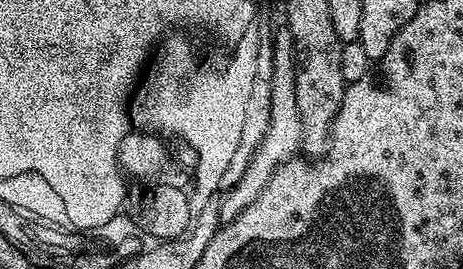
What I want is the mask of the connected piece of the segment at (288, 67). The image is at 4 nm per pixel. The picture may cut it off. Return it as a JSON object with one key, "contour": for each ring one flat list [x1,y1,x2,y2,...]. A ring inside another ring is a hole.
{"contour":[[288,36,275,37,273,39,274,55,272,56,271,78,271,114,268,120,267,131,260,140,255,154,251,156,250,163,234,186,227,193,221,195,220,200,226,206,242,206,242,202,256,200,260,192,268,184,268,180,274,175,274,169,283,162,289,162,302,150,302,133,300,132,300,112,296,112,296,64,294,63,294,41]]}

